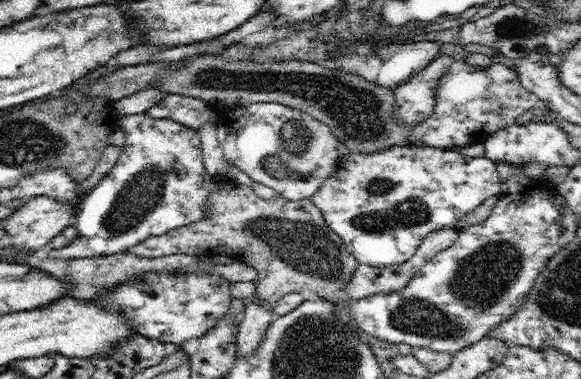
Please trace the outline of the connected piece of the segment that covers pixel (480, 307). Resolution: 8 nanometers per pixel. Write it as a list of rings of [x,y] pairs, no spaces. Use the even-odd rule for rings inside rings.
[[[519,166],[521,171],[518,176],[511,175],[508,182],[500,186],[498,200],[481,225],[459,231],[457,241],[425,263],[402,290],[388,294],[376,293],[353,300],[349,308],[351,323],[381,341],[404,343],[412,348],[429,348],[435,352],[449,352],[454,356],[458,351],[486,337],[502,321],[509,319],[525,303],[535,279],[545,269],[548,259],[562,248],[559,243],[563,233],[563,226],[559,222],[562,207],[555,185],[551,185],[544,176],[529,177],[524,172],[527,168]]]

